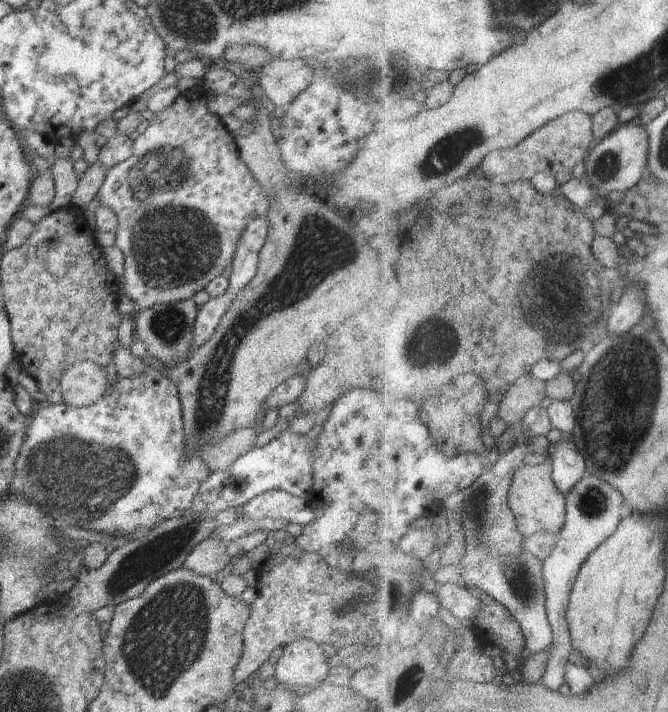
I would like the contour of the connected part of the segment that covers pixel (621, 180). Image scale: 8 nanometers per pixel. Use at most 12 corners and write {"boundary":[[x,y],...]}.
{"boundary":[[615,128],[592,149],[584,179],[604,195],[649,170],[649,132]]}

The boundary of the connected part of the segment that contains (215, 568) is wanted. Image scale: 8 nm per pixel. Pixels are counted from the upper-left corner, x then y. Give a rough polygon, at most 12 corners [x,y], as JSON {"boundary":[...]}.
{"boundary":[[210,536],[183,566],[213,578],[233,560],[226,543]]}

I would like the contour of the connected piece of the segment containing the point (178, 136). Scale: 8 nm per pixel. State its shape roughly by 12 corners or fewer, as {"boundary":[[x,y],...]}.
{"boundary":[[206,90],[148,115],[98,206],[137,311],[192,299],[269,207]]}

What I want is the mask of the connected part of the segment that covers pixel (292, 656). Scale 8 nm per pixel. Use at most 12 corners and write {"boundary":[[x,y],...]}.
{"boundary":[[307,638],[283,647],[275,678],[299,692],[326,681],[327,656]]}

